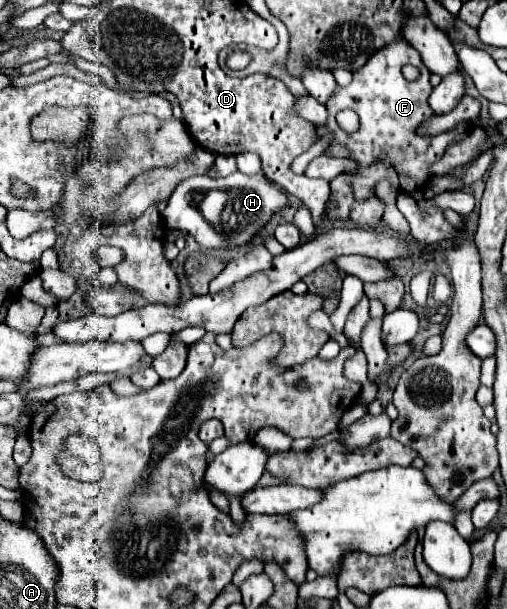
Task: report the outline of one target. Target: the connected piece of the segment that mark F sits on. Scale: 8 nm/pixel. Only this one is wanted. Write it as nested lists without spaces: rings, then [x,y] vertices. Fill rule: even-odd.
[[[406,43],[406,45],[390,45],[390,49],[382,49],[382,53],[374,53],[374,61],[368,61],[362,69],[354,71],[352,83],[348,87],[338,87],[338,93],[334,93],[334,99],[326,103],[326,109],[330,113],[330,123],[316,127],[318,139],[326,131],[334,131],[334,141],[350,147],[356,159],[356,169],[350,175],[354,177],[352,185],[358,199],[366,199],[374,195],[374,185],[380,179],[390,179],[390,183],[400,193],[420,189],[430,177],[428,165],[444,153],[448,143],[454,143],[466,137],[468,123],[460,123],[454,131],[440,133],[436,137],[416,135],[416,127],[422,121],[432,117],[428,107],[430,91],[432,91],[430,73],[422,65],[418,51],[410,43]],[[408,63],[420,71],[420,77],[416,81],[408,81],[402,75],[402,67]],[[342,109],[352,109],[358,113],[360,117],[358,131],[346,133],[336,123],[336,115]]]

